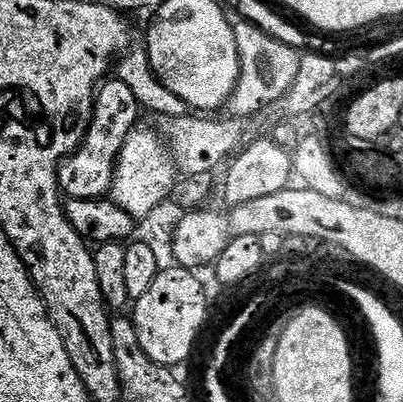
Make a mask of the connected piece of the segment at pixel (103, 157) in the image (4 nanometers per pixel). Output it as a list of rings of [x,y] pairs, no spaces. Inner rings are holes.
[[[111,80],[102,86],[98,94],[93,124],[88,129],[87,136],[66,162],[65,193],[68,198],[93,201],[112,192],[119,157],[122,156],[123,148],[127,143],[123,133],[133,131],[140,124],[141,119],[133,119],[133,117],[141,117],[141,106],[137,95],[123,81]],[[115,147],[122,147],[122,149],[115,149]]]

